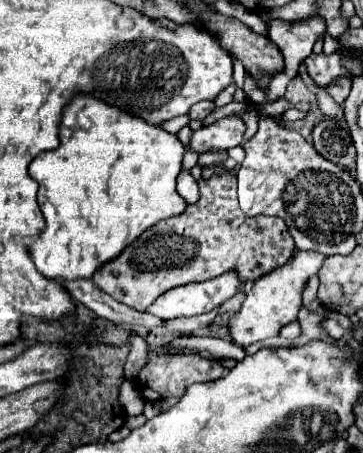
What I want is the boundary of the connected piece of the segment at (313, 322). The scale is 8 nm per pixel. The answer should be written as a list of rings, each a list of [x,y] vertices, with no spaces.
[[[302,307],[300,315],[298,315],[298,321],[300,321],[300,327],[302,327],[302,333],[296,337],[296,339],[282,339],[282,337],[274,337],[274,339],[268,339],[268,341],[260,341],[260,343],[254,343],[254,345],[248,345],[244,351],[246,355],[252,355],[256,353],[256,349],[262,349],[262,347],[300,347],[300,345],[306,345],[308,341],[312,339],[324,339],[329,343],[335,343],[336,340],[328,337],[326,331],[320,327],[322,323],[322,317],[306,311]]]

